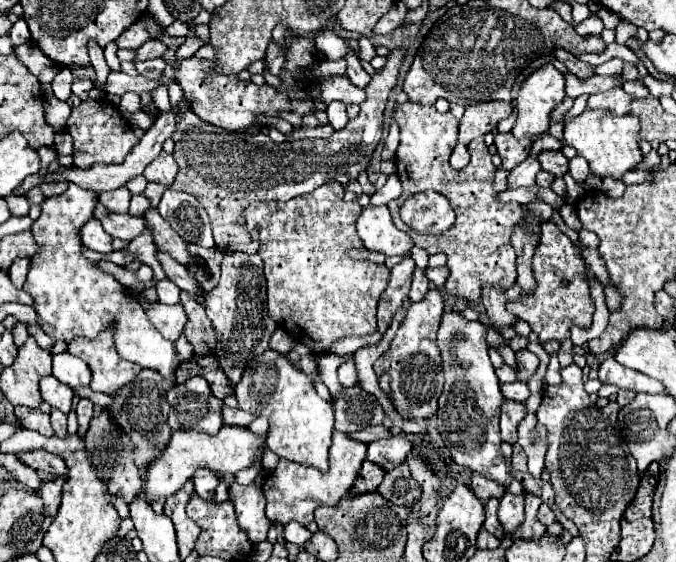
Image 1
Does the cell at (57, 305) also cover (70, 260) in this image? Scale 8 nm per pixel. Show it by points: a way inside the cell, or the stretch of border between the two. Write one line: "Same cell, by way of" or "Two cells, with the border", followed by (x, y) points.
Same cell, by way of (58, 283)

